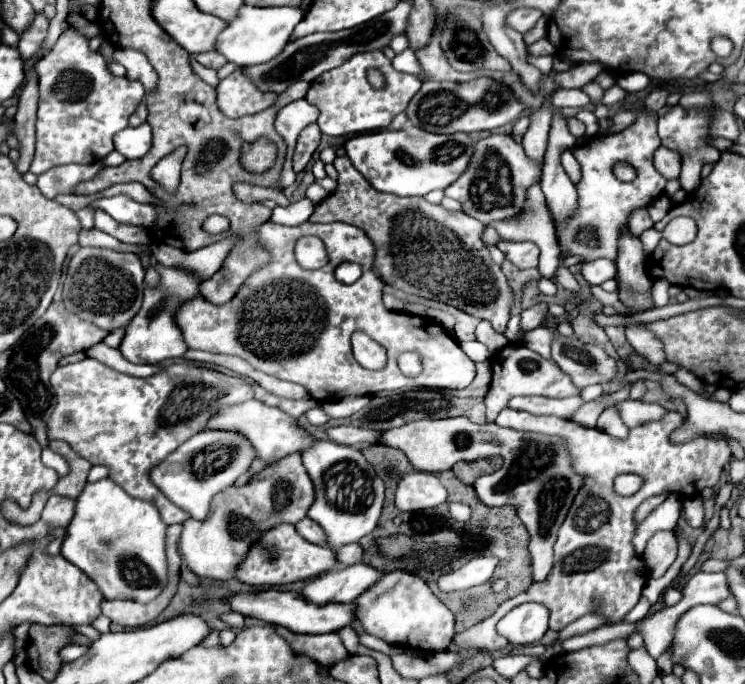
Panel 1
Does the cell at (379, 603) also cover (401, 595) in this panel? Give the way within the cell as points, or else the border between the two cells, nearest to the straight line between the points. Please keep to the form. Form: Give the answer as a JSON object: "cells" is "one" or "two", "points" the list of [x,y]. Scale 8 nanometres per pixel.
{"cells":"one","points":[[390,594]]}

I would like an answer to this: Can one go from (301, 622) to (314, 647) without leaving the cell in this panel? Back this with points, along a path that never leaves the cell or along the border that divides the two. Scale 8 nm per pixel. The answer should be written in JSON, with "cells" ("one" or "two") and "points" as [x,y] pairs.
{"cells":"two","points":[[274,626],[284,626],[284,628],[288,628],[288,630],[291,630],[296,634],[324,636]]}

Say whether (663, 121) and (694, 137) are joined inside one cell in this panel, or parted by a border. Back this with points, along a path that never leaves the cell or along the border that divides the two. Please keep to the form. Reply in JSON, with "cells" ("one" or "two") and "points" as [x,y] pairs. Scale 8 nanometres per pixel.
{"cells":"one","points":[[684,127]]}

